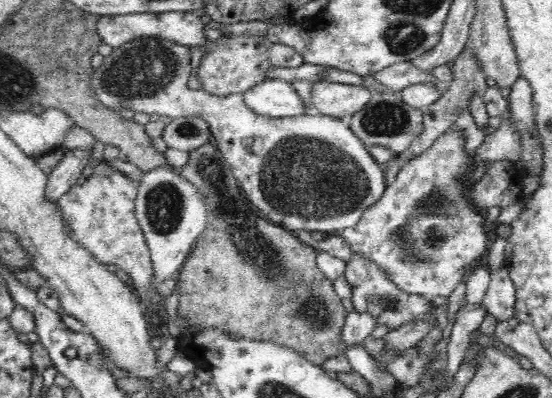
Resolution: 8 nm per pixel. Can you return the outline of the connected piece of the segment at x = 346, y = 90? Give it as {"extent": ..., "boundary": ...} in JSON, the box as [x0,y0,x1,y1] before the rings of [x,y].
{"extent":[309,81,371,119],"boundary":[[[322,81],[313,83],[309,101],[318,115],[341,119],[362,110],[370,99],[371,90],[364,85]]]}

